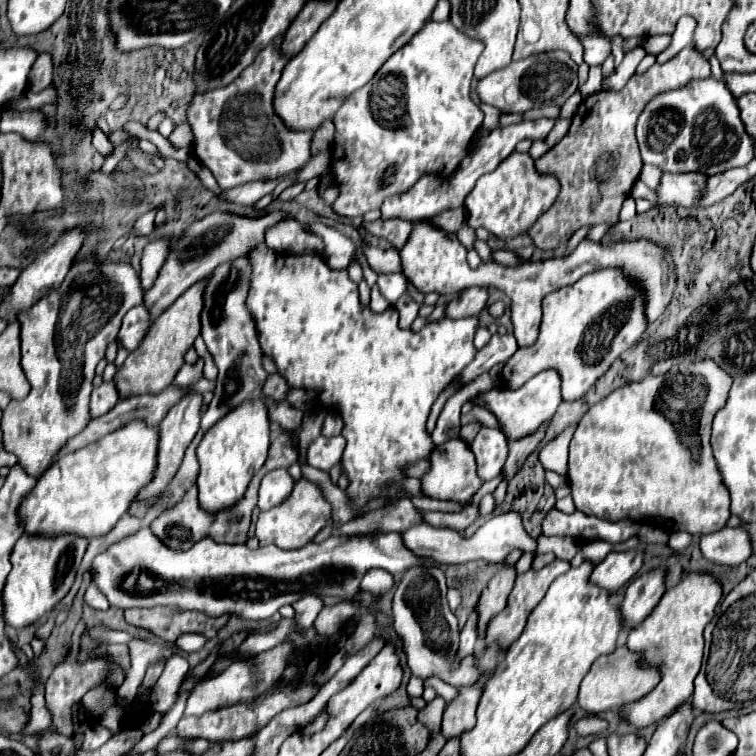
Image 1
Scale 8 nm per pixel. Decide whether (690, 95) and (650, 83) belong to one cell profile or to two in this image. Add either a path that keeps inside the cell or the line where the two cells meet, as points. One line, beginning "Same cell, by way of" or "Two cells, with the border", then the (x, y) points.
Two cells, with the border (644, 165), (636, 139), (635, 126), (641, 112), (643, 112), (643, 108), (645, 108), (645, 104), (657, 94), (685, 87), (691, 80), (712, 76)

